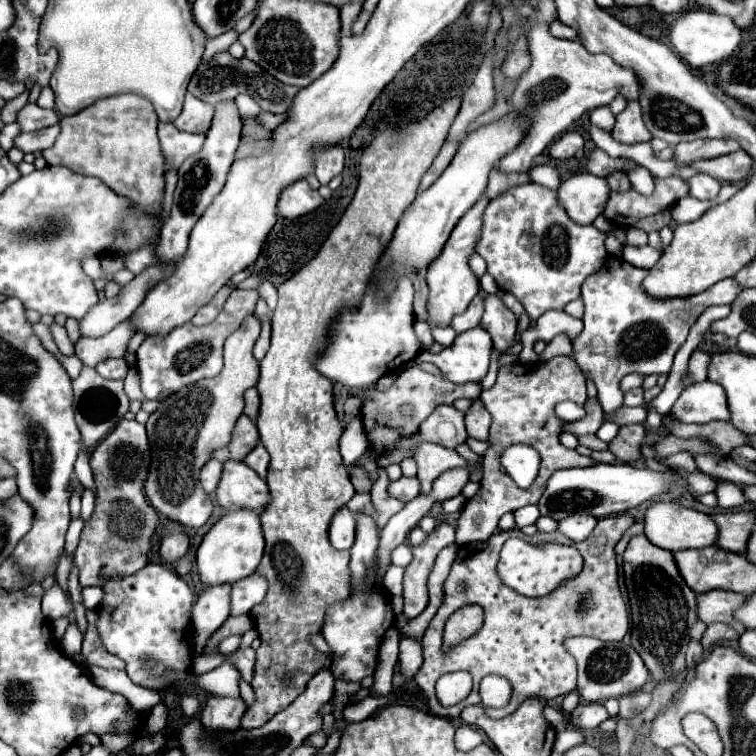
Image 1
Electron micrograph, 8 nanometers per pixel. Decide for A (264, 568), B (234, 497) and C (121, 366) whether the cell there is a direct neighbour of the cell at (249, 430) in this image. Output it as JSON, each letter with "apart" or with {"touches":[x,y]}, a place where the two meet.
{"A":{"touches":[257,430]},"B":{"touches":[234,459]},"C":"apart"}

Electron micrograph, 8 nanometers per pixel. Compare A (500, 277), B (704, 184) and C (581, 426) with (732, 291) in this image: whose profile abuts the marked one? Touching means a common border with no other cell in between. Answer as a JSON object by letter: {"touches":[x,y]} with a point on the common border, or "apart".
{"A":{"touches":[592,274]},"B":"apart","C":{"touches":[600,405]}}

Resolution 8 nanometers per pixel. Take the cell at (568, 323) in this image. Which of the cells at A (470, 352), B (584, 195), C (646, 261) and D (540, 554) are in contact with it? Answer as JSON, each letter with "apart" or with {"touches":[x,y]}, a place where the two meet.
{"A":"apart","B":"apart","C":"apart","D":"apart"}

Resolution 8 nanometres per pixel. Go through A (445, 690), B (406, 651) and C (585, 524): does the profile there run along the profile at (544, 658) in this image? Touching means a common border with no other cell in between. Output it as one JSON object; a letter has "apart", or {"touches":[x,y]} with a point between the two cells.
{"A":{"touches":[460,700]},"B":{"touches":[422,660]},"C":{"touches":[577,541]}}

